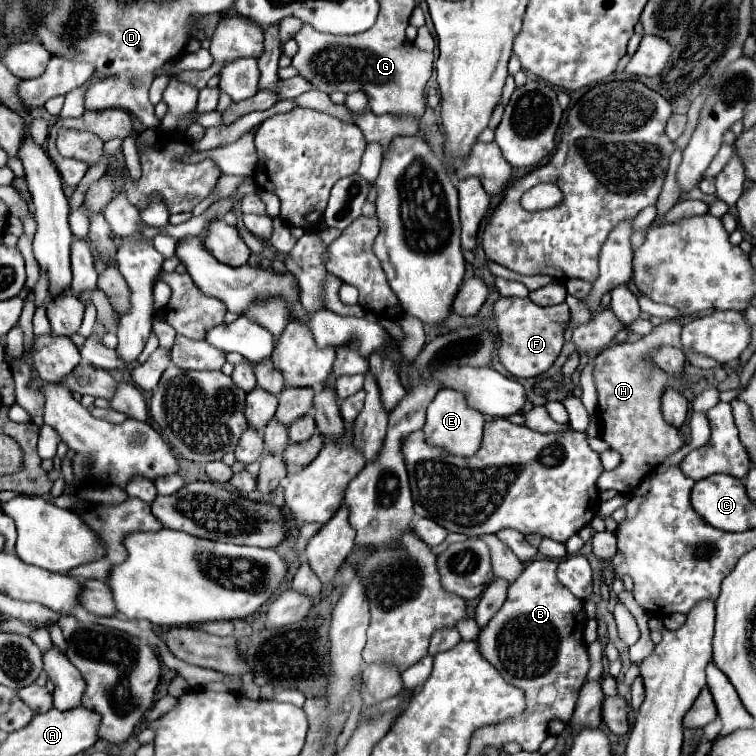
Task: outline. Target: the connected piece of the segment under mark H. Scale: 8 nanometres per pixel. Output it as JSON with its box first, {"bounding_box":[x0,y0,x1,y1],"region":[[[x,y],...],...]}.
{"bounding_box":[594,319,686,495],"region":[[[672,319],[656,327],[652,335],[646,335],[636,343],[612,345],[600,351],[600,355],[594,359],[600,439],[608,443],[610,449],[622,455],[620,467],[598,477],[598,489],[614,489],[618,493],[630,495],[640,487],[640,481],[648,477],[648,473],[652,473],[664,459],[668,459],[680,447],[684,447],[686,435],[680,429],[668,425],[662,417],[660,401],[668,383],[668,375],[652,359],[652,349],[684,349],[680,341],[680,329],[682,327]]]}

